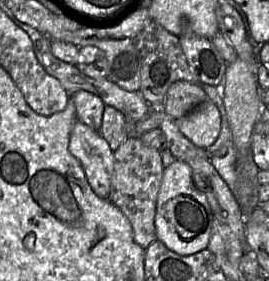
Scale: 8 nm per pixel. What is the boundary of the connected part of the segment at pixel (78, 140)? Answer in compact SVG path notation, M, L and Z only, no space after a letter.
M75 121L70 135L69 150L80 162L94 193L109 199L114 171L114 152L108 142L86 124Z

